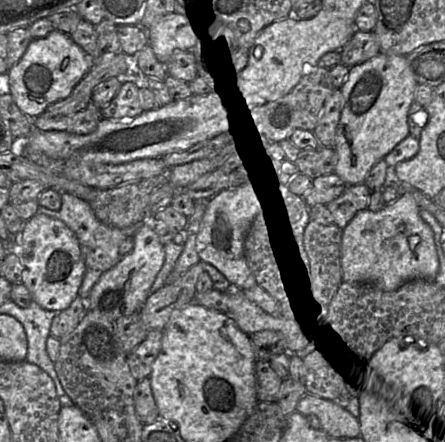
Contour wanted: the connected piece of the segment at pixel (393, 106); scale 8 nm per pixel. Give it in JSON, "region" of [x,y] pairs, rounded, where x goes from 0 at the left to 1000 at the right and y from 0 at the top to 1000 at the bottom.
{"region":[[[849,120],[791,149],[771,195],[771,244],[755,296],[755,394],[780,416],[818,416],[834,380],[919,303],[917,253],[937,186],[910,124]]]}

